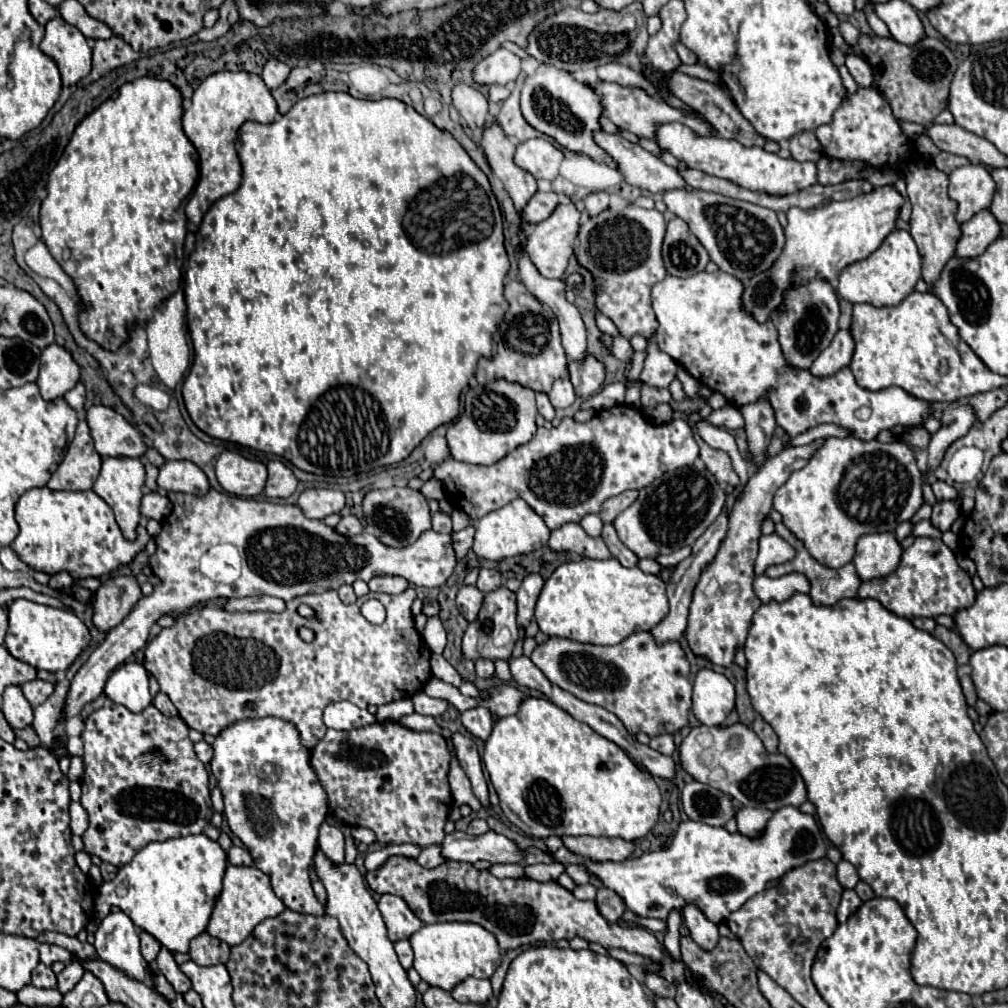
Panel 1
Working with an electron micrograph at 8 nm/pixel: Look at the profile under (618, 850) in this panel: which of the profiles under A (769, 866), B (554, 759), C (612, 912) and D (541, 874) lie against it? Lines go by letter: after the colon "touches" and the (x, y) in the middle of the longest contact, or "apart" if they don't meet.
A: touches (593, 858)
B: touches (601, 836)
C: apart
D: apart

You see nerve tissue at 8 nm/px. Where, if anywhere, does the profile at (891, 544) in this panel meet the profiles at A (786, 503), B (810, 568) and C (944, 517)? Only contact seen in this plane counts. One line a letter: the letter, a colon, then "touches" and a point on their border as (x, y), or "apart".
A: touches (867, 534)
B: touches (855, 572)
C: apart

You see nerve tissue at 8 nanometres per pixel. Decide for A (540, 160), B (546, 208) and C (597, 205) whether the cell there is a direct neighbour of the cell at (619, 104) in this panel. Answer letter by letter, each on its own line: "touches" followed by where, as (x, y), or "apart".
A: apart
B: apart
C: apart

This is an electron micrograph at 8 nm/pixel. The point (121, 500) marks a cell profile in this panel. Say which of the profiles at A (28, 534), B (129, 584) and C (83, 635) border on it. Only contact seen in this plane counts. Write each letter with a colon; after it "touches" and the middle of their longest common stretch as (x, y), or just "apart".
A: touches (116, 519)
B: apart
C: apart

